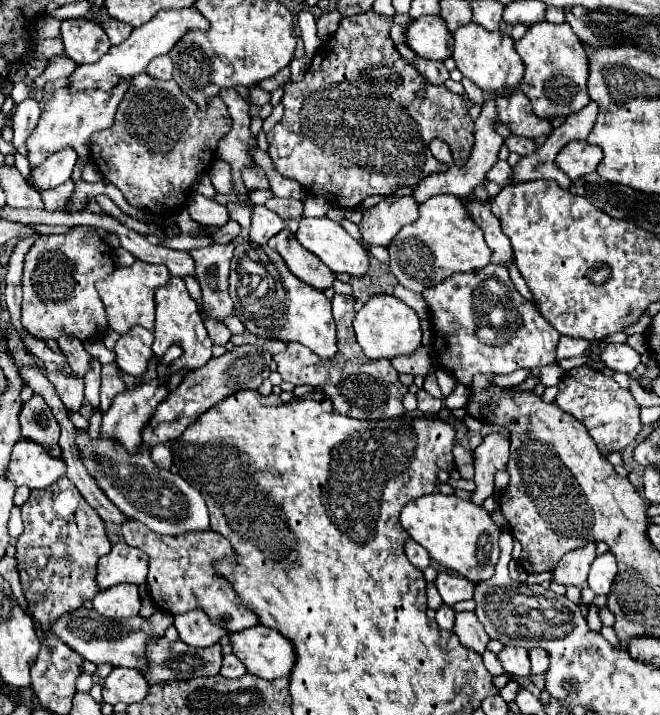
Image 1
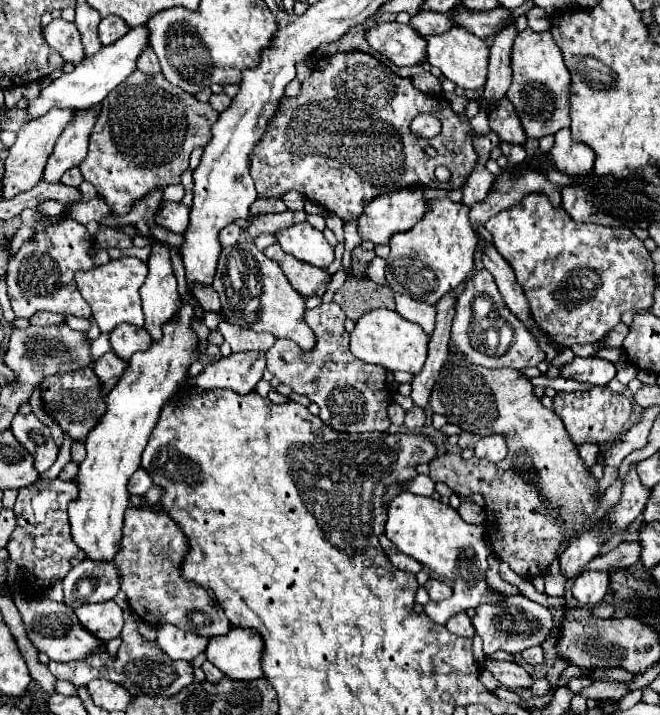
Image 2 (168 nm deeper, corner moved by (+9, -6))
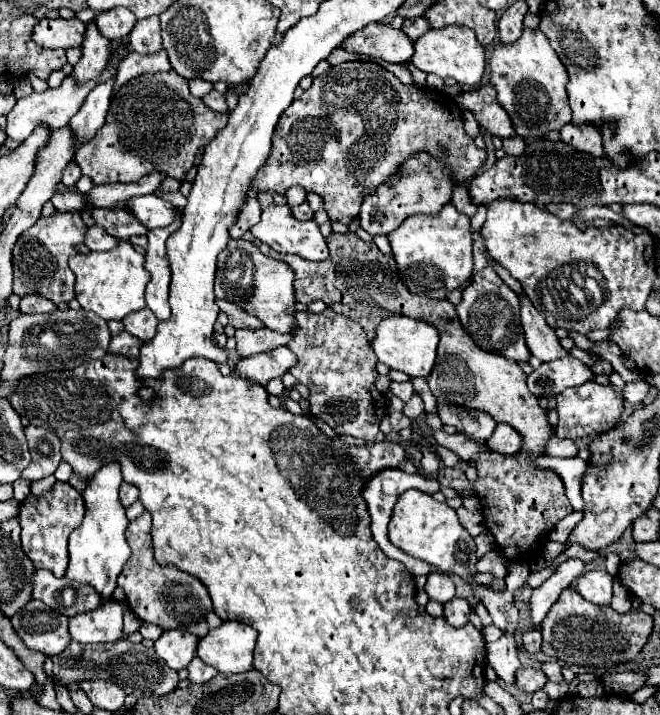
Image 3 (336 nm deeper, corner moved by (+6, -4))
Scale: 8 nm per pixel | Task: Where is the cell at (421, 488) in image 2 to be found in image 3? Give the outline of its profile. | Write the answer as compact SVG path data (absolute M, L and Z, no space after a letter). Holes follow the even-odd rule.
M382 469L382 473L376 473L376 475L374 475L374 477L366 483L366 489L362 489L362 497L364 497L364 501L366 501L368 509L370 509L374 541L380 545L380 549L382 549L388 557L392 557L392 559L396 559L396 561L404 563L404 565L406 565L406 569L408 569L414 577L418 577L418 575L428 575L428 573L430 573L430 565L428 565L426 561L420 561L420 559L416 559L416 557L410 557L410 555L402 553L398 547L394 547L394 545L388 541L388 521L390 521L390 515L392 515L394 503L396 503L396 499L400 497L400 493L408 491L410 487L420 489L420 491L430 493L430 495L432 495L432 493L436 493L436 491L440 489L440 485L438 485L438 481L436 481L436 479L426 479L426 477L418 475L418 473L416 473L416 475L408 475L408 473L400 471L400 469Z

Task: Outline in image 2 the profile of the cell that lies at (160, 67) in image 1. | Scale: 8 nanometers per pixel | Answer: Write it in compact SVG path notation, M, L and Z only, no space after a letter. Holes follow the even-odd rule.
M147 47L143 51L143 55L139 57L139 63L137 63L137 69L147 73L147 75L157 75L161 69L159 69L159 61L157 61L157 55L151 47Z

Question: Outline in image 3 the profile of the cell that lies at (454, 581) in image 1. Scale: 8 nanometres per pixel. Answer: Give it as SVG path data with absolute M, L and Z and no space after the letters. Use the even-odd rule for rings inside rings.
M432 571L428 575L428 581L426 581L426 587L424 591L428 593L428 597L432 601L438 601L438 603L448 603L452 597L454 597L454 583L450 579L450 575L446 573L438 573L438 571Z

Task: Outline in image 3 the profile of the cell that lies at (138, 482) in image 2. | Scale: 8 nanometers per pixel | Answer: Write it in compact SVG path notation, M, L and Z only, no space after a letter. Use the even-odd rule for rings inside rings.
M122 483L120 485L120 501L122 501L122 505L124 507L130 507L136 499L138 499L138 489L136 487L132 487L130 483Z

